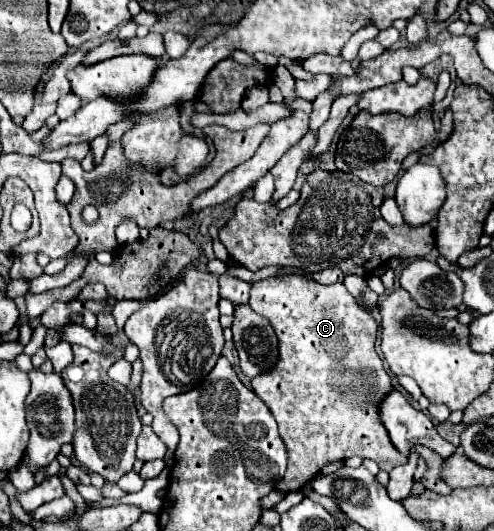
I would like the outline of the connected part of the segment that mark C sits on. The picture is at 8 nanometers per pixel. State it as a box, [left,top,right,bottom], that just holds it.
[250,275,408,493]

